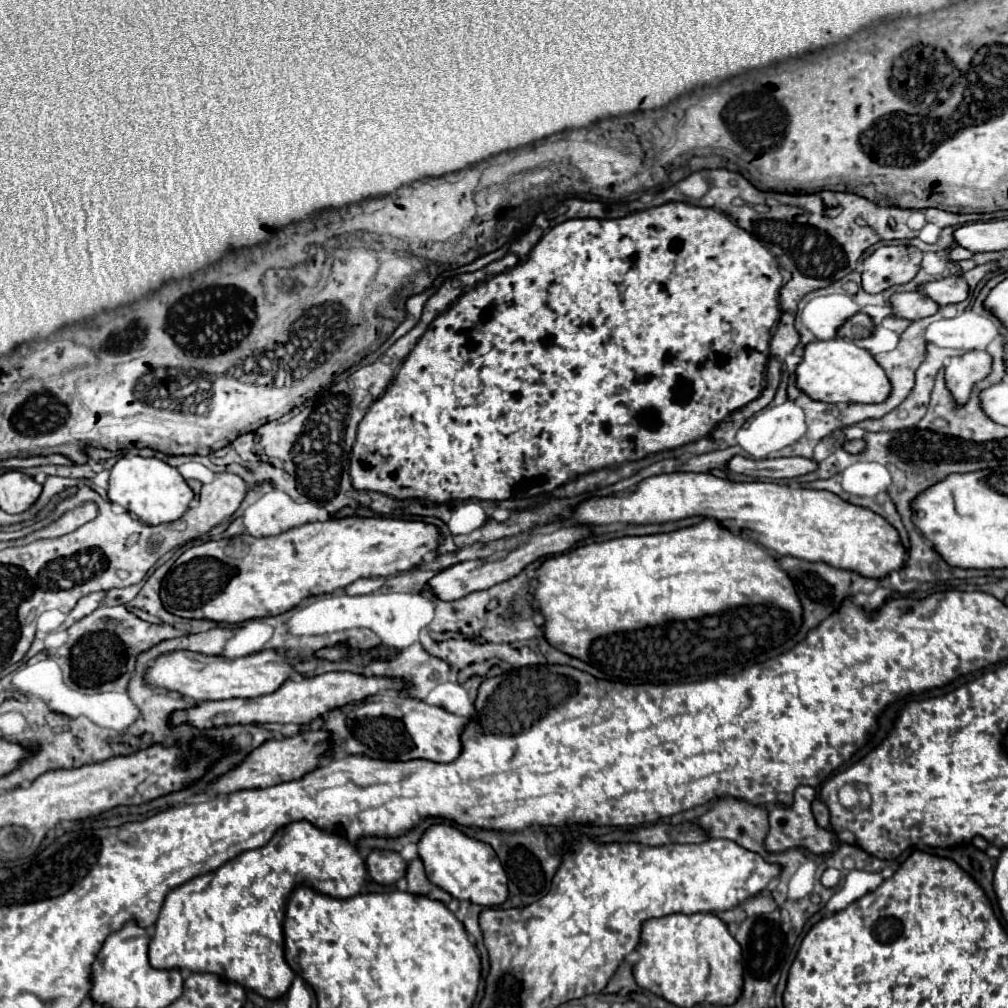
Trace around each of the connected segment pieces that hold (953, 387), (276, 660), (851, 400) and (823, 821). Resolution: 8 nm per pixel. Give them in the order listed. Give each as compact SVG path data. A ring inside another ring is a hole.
M979 350L949 358L945 364L945 386L957 406L965 406L969 402L973 386L991 374L991 364L993 358Z
M261 650L251 656L227 660L225 656L203 656L197 652L171 652L165 656L159 656L145 672L145 680L149 684L177 690L185 698L199 700L229 700L229 698L257 698L271 694L283 686L293 674L293 662L289 662L287 656L279 654L277 650Z
M841 336L827 342L815 340L805 346L803 362L797 366L797 386L813 400L831 404L877 404L885 402L893 390L885 370L877 364L873 354Z
M815 800L811 808L813 808L813 816L815 816L817 824L827 828L829 826L829 808L825 806L825 802L823 800Z

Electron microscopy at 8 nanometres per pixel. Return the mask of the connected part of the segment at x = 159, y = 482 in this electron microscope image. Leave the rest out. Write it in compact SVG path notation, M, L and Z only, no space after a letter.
M123 456L111 468L109 478L109 500L123 506L127 512L135 514L141 522L149 526L179 520L193 500L193 490L187 486L177 468L165 464L159 458Z

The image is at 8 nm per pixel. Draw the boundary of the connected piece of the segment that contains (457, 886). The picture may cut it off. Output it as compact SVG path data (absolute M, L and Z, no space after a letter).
M435 824L425 830L417 848L425 864L427 878L441 890L449 892L453 898L469 900L471 904L479 904L487 908L501 906L509 898L507 874L503 872L503 866L489 844L467 838L453 826Z

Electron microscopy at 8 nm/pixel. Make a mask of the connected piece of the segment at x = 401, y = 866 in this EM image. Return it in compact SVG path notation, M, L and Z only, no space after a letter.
M375 850L367 856L365 862L369 876L383 886L391 886L397 880L401 880L407 870L403 858L397 852L389 852L389 850Z

